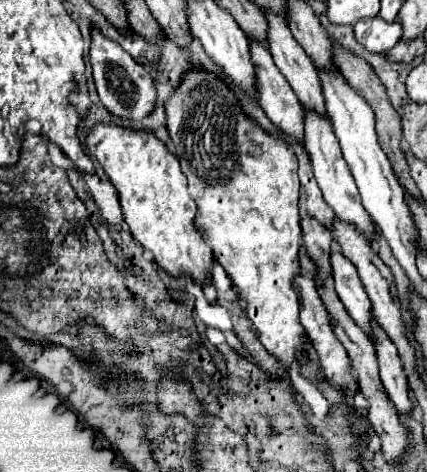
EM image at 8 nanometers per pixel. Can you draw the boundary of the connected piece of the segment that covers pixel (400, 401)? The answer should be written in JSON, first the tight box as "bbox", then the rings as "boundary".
{"bbox":[373,320,411,412],"boundary":[[[373,320],[373,346],[377,352],[377,362],[379,362],[379,376],[381,382],[385,384],[385,392],[393,400],[395,408],[399,412],[409,412],[411,400],[407,394],[407,374],[403,370],[403,362],[397,354],[397,348],[391,344],[387,332]]]}

